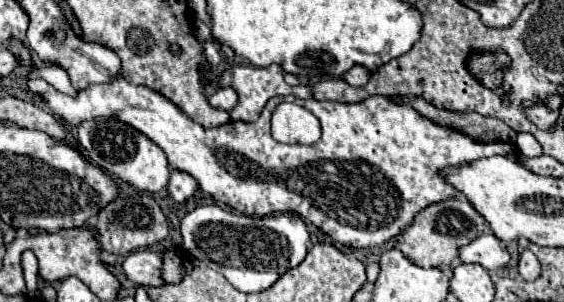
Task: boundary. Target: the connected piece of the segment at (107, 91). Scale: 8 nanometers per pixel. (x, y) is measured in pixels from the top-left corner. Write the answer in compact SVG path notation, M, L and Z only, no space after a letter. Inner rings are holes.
M117 74L117 76L115 76L111 82L107 82L107 84L91 84L91 86L87 86L85 90L79 90L75 98L61 94L59 90L55 90L53 86L49 86L45 80L29 80L27 86L29 86L29 92L33 92L35 96L39 96L39 100L43 102L43 106L45 106L53 116L63 118L67 124L79 126L79 124L85 122L85 120L97 120L97 118L101 118L101 120L111 120L111 118L115 118L115 120L119 120L119 122L123 122L123 124L127 124L127 126L139 130L143 136L147 136L153 144L157 144L157 146L167 154L167 160L169 160L169 168L171 168L171 170L183 170L183 172L191 174L191 176L197 180L197 184L201 186L201 190L207 192L209 196L213 196L215 202L223 202L223 204L227 204L229 208L233 208L233 210L237 210L237 212L241 212L241 214L257 214L257 216L269 216L269 214L273 214L273 212L293 212L293 214L299 214L301 218L307 218L307 220L313 222L317 228L321 228L325 234L329 234L333 240L337 240L337 242L341 242L341 244L345 244L345 246L351 246L351 248L381 246L381 244L385 244L389 238L395 238L399 232L403 232L403 228L407 228L407 226L411 224L411 220L413 220L413 216L415 216L417 212L421 212L423 208L427 208L427 206L431 206L431 204L435 204L435 202L443 202L443 200L453 198L457 192L455 192L455 188L451 188L451 186L439 176L439 170L443 170L443 168L447 168L447 166L455 166L455 164L465 164L465 162L469 162L469 160L477 160L477 158L485 158L485 156L495 156L495 154L503 154L503 156L509 156L511 160L515 160L515 154L517 154L515 148L513 148L511 144L507 144L507 142L483 144L483 142L477 142L477 140L473 140L473 138L469 138L469 136L465 136L465 134L459 134L457 130L443 128L443 126L439 126L439 124L435 124L435 122L423 118L421 114L417 114L411 106L391 102L389 96L369 96L365 102L359 102L359 104L339 104L339 102L319 102L319 100L313 100L313 98L309 98L309 100L299 100L299 98L295 98L295 96L275 96L275 98L271 98L271 100L267 102L267 106L263 108L261 118L255 120L255 122L251 122L251 124L247 124L247 122L227 122L227 124L217 126L217 128L203 128L201 124L193 122L185 112L181 112L171 100L167 100L161 92L151 90L151 88L147 88L147 86L135 86L135 84L127 82L121 74ZM281 100L293 100L295 104L307 108L309 112L313 112L313 114L319 118L319 122L321 122L321 132L323 132L321 138L319 138L319 142L315 142L315 144L311 144L311 146L301 146L301 144L287 146L287 144L281 144L281 142L273 140L273 136L271 136L271 112L275 110L275 104L279 104Z

